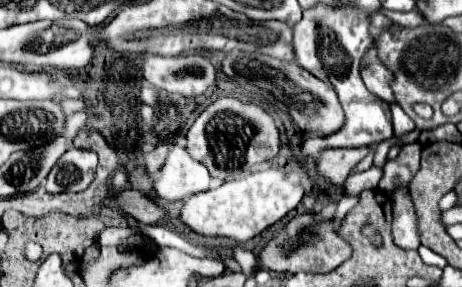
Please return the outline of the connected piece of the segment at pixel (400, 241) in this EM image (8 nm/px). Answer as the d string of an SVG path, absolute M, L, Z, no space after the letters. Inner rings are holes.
M401 188L393 192L391 198L393 198L393 240L403 250L417 250L421 242L411 194L409 190Z

